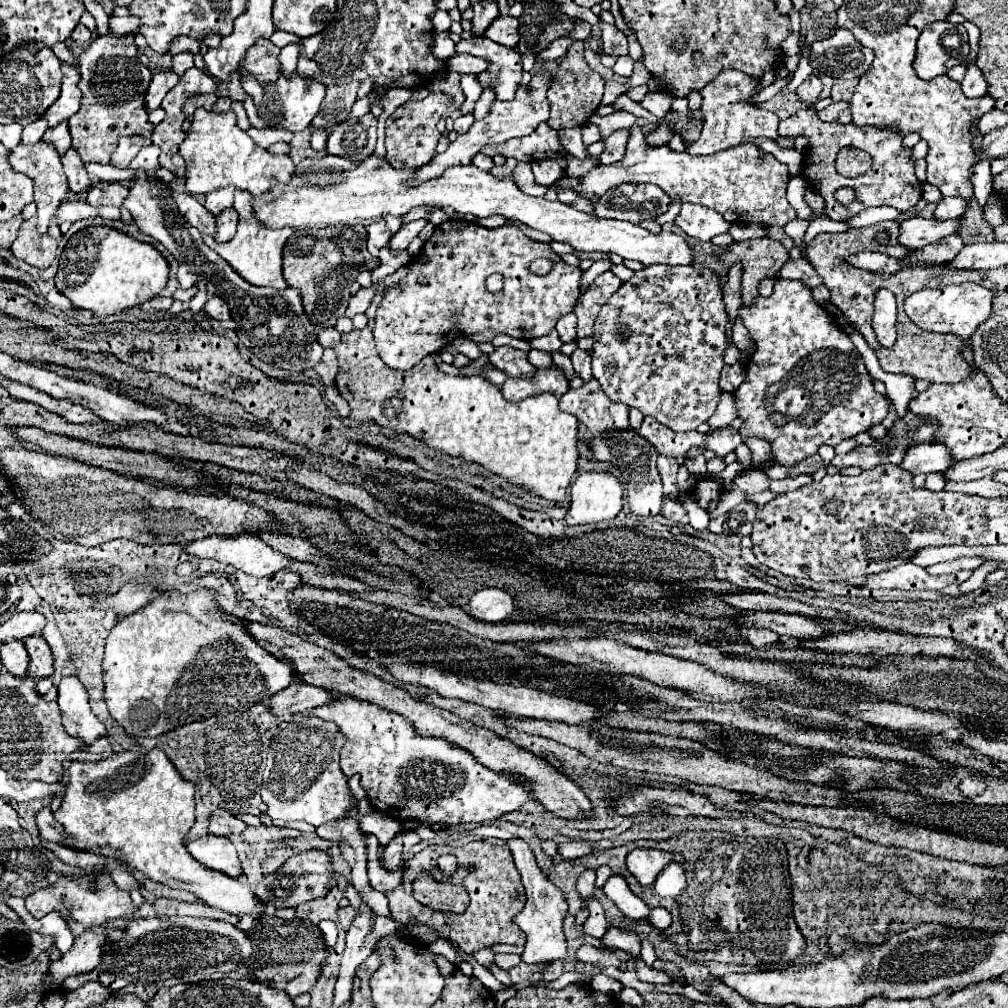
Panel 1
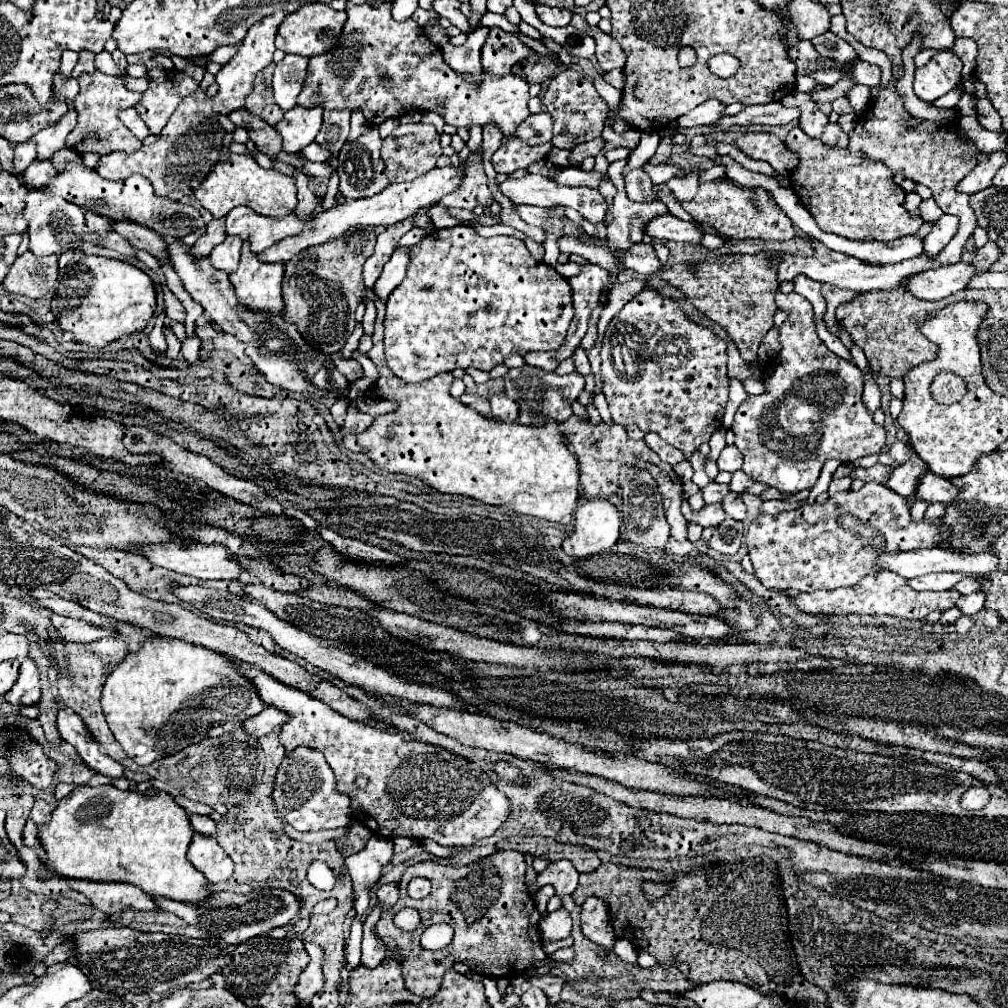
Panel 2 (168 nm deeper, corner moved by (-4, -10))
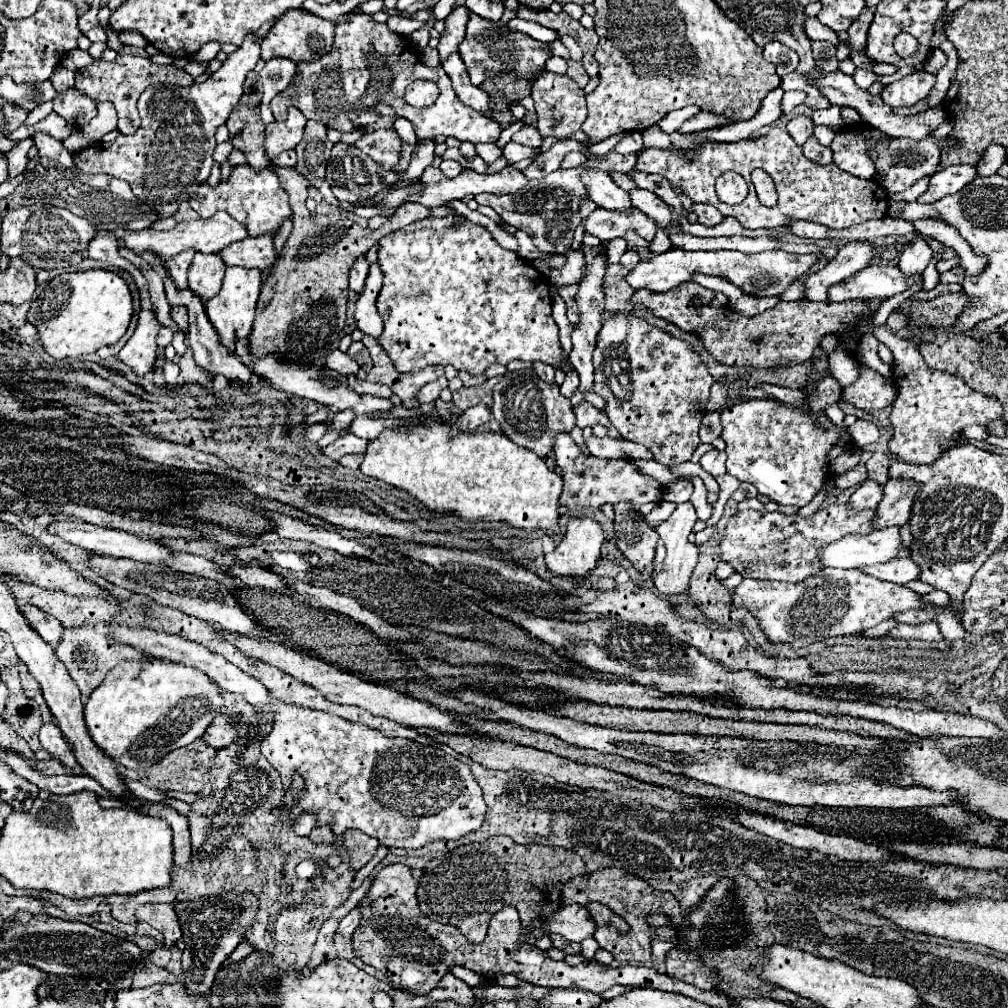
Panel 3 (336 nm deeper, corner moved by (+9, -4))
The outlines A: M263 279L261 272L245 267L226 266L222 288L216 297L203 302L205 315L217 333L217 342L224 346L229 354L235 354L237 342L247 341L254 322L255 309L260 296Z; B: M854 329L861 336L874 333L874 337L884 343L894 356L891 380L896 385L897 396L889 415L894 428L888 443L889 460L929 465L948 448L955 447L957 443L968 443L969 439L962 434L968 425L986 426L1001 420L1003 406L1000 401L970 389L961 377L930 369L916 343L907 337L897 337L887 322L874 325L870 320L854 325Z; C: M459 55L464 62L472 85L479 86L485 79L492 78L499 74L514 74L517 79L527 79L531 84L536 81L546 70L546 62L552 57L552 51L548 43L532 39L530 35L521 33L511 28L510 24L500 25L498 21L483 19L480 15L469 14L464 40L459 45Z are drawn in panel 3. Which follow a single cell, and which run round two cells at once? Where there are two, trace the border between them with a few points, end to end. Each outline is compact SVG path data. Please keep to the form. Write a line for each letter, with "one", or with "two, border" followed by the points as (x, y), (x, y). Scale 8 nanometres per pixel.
A: one
B: one
C: one

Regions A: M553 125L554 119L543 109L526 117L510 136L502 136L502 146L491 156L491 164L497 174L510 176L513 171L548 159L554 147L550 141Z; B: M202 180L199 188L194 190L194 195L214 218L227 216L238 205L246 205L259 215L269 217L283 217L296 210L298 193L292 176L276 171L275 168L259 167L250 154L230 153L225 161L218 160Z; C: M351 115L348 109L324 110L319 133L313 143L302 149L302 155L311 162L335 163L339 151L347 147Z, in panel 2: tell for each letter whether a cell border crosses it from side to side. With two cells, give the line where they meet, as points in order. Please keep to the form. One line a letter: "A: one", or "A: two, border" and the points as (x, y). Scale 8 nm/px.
A: two, border (549, 139), (547, 142), (536, 145), (525, 144), (518, 139), (510, 139), (502, 146)
B: one
C: two, border (315, 141), (326, 145), (331, 150), (332, 154), (329, 160)

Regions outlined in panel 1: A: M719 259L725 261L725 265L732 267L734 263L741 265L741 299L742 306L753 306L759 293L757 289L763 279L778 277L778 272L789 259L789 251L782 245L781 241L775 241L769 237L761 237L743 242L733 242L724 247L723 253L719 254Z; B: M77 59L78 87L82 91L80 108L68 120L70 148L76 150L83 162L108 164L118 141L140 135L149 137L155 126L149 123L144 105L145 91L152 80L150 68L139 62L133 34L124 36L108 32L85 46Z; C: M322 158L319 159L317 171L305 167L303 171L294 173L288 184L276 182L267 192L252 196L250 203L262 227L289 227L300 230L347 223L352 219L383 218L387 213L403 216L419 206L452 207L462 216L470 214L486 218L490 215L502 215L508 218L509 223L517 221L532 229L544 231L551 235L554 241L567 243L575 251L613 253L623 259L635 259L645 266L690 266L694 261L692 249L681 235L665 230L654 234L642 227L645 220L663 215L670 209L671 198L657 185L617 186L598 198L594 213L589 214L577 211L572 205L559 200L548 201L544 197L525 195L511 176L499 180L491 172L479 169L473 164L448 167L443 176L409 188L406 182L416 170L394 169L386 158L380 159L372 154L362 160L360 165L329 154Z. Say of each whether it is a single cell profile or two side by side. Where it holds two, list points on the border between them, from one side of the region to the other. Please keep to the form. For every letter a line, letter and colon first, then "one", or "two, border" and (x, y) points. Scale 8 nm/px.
A: one
B: one
C: two, border (593, 213), (600, 217), (627, 220), (641, 224)

